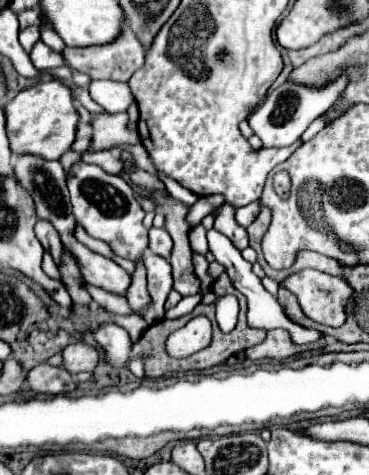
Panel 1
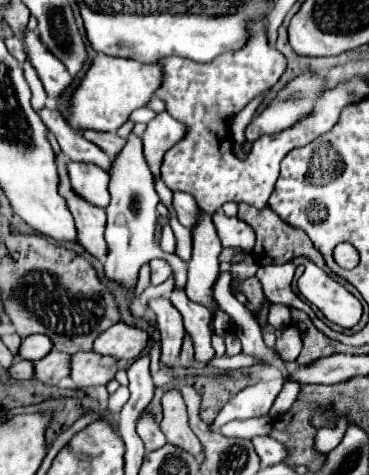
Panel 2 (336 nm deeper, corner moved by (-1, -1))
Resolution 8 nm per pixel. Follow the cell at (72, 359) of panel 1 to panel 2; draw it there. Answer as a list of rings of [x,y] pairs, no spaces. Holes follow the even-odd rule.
[[[115,323],[95,339],[93,351],[99,355],[111,355],[115,359],[131,361],[143,351],[145,345],[147,345],[147,331],[129,327],[125,323]]]

